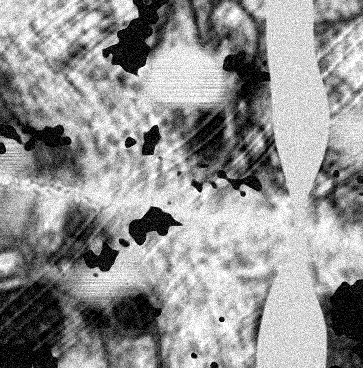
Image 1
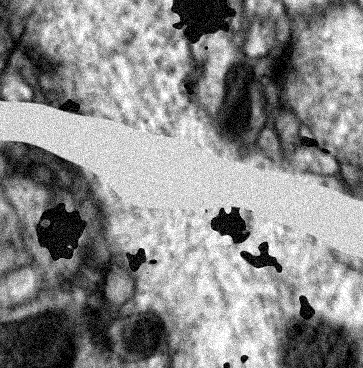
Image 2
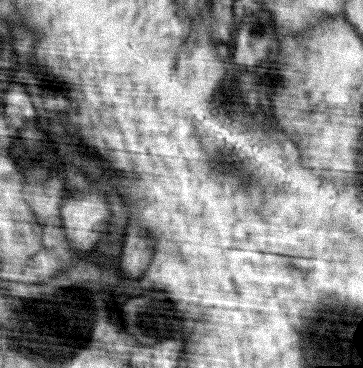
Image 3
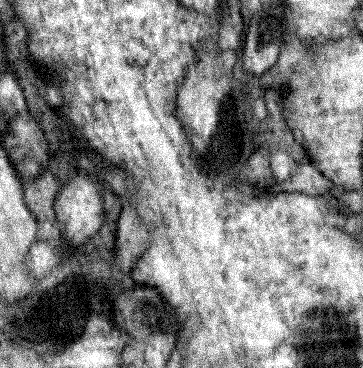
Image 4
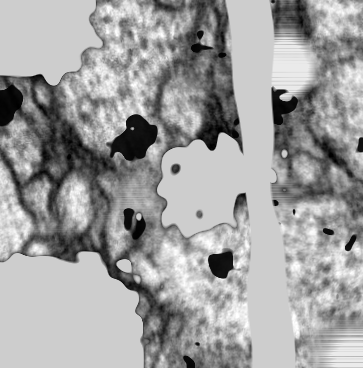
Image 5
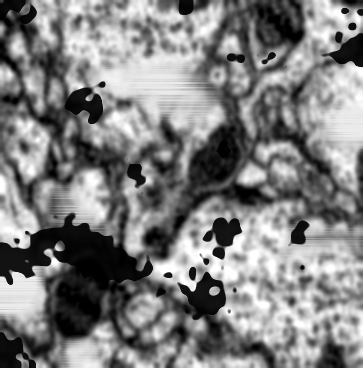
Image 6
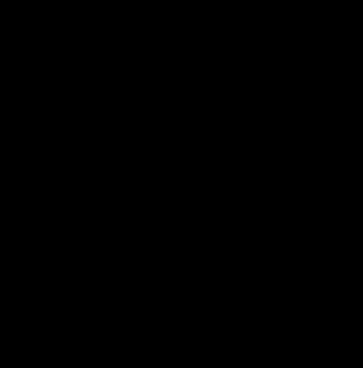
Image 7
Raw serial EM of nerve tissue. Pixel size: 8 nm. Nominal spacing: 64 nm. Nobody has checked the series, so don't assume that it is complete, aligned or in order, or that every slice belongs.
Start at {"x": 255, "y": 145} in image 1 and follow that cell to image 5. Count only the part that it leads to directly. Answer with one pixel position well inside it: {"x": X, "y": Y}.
{"x": 308, "y": 171}

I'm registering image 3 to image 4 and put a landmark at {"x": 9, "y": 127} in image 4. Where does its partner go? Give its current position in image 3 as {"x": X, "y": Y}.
{"x": 17, "y": 133}

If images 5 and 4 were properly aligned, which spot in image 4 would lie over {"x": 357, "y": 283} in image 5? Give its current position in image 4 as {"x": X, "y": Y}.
{"x": 334, "y": 282}

